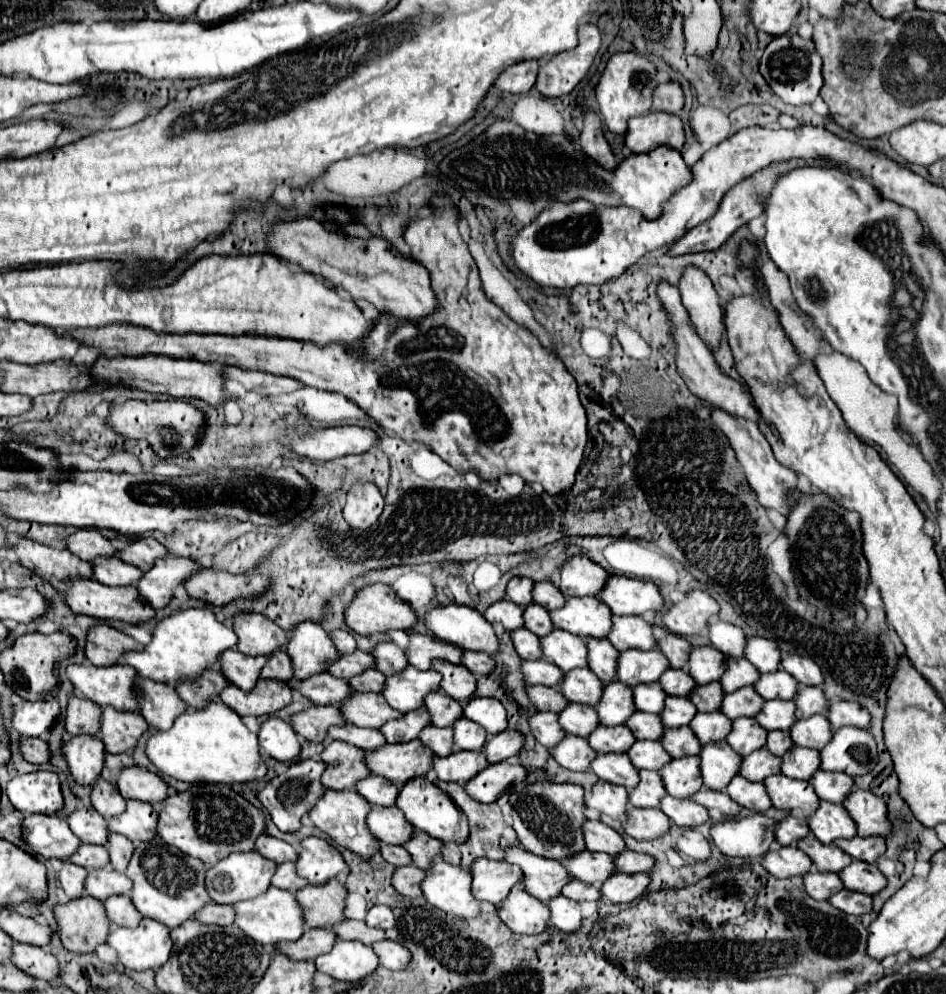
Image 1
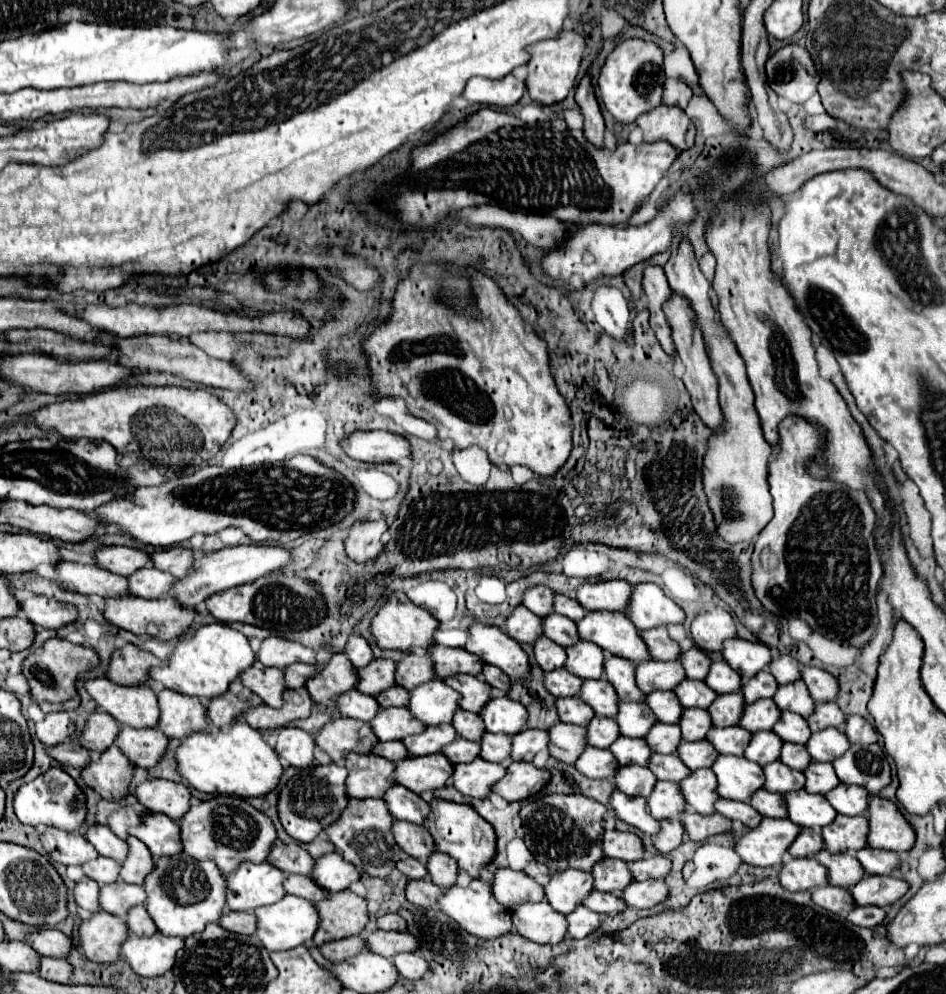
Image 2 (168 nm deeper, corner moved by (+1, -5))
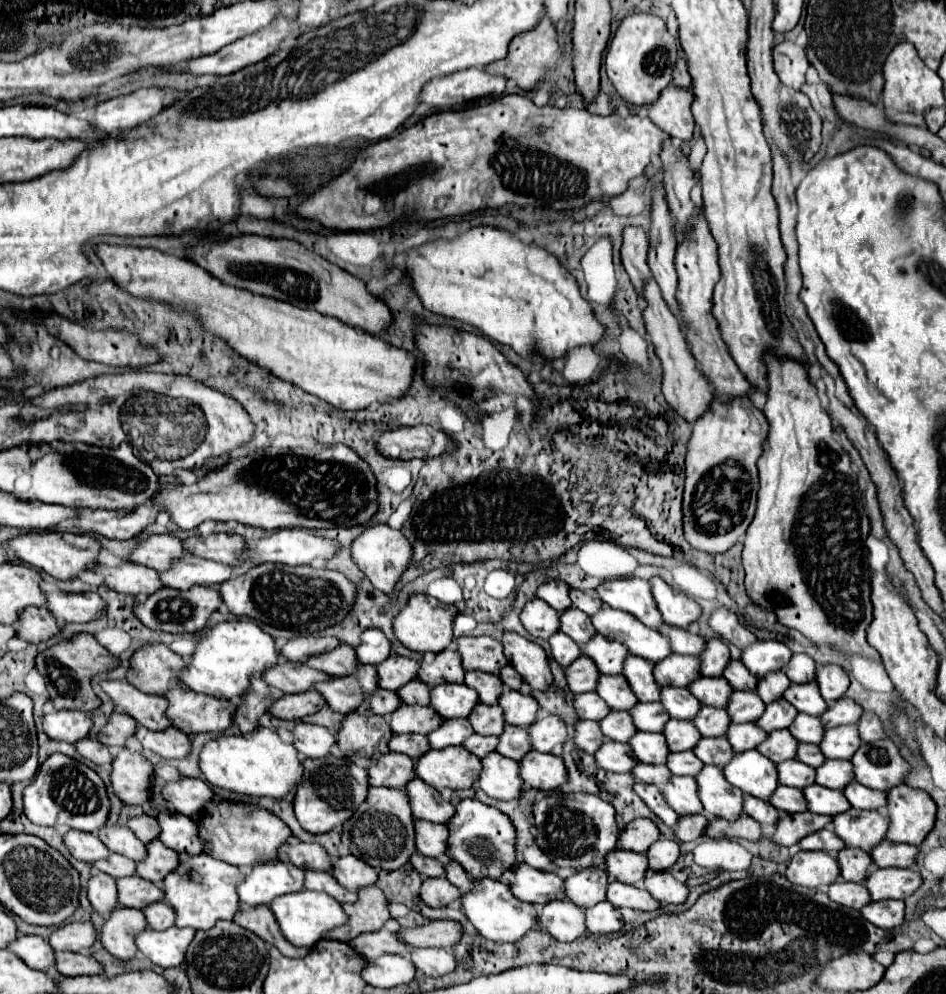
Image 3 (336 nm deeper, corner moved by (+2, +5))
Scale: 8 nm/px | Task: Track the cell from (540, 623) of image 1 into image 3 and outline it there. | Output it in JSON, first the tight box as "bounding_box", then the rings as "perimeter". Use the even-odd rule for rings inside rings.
{"bounding_box":[561,608,597,644],"perimeter":[[[577,608],[561,612],[561,632],[573,638],[577,644],[589,642],[597,630],[591,626],[591,618]]]}

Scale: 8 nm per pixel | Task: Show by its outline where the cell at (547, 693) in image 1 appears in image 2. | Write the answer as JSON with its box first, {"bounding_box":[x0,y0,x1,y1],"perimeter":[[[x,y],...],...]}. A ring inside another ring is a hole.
{"bounding_box":[556,696,594,726],"perimeter":[[[578,696],[556,698],[556,710],[562,722],[570,722],[578,726],[586,726],[588,720],[594,716],[592,708],[588,708],[588,704],[584,704]]]}

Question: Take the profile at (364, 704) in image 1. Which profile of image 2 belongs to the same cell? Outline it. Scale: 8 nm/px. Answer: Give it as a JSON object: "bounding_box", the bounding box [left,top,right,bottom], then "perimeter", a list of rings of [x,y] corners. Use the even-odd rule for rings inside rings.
{"bounding_box":[370,708,424,742],"perimeter":[[[380,708],[370,720],[370,726],[380,742],[402,740],[408,734],[424,730],[424,724],[420,724],[408,708]]]}

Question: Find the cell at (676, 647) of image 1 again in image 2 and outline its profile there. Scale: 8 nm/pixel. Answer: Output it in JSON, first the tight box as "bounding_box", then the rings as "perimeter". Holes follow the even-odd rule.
{"bounding_box":[680,646,710,680],"perimeter":[[[692,646],[690,650],[680,654],[680,664],[686,672],[686,678],[694,678],[694,680],[704,680],[708,668],[710,668],[710,658],[706,656],[704,650]]]}

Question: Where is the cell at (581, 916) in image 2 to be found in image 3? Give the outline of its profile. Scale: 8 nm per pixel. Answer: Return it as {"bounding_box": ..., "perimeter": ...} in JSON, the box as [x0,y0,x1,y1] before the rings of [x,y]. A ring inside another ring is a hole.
{"bounding_box":[585,902,623,934],"perimeter":[[[599,902],[593,908],[585,910],[587,914],[587,930],[593,934],[611,934],[623,928],[623,918],[613,908],[611,902]]]}

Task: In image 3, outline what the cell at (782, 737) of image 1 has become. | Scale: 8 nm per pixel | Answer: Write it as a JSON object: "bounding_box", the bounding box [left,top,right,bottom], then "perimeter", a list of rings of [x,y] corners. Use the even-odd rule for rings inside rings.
{"bounding_box":[797,744,825,768],"perimeter":[[[799,744],[799,748],[797,748],[797,758],[799,758],[801,762],[813,766],[813,768],[819,768],[819,766],[825,762],[819,746],[815,746],[815,744]]]}

